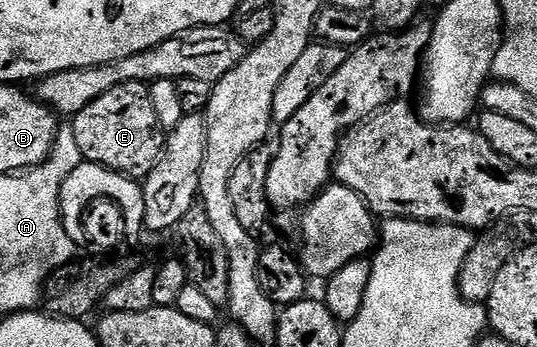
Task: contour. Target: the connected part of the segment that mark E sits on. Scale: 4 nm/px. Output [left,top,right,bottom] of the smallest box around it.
[70,80,166,178]

